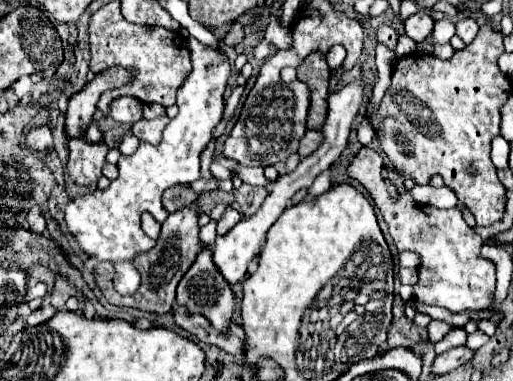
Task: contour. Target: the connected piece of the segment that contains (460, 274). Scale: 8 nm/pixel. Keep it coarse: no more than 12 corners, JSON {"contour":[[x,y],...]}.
{"contour":[[381,155],[347,167],[371,193],[397,251],[419,255],[413,297],[451,313],[485,309],[495,265],[457,207],[393,199]]}

